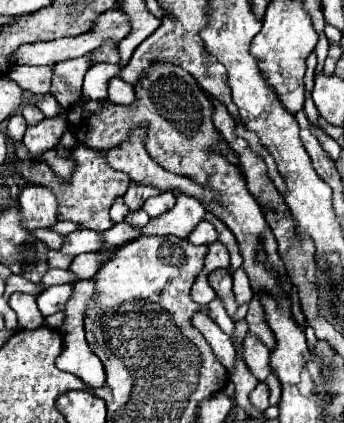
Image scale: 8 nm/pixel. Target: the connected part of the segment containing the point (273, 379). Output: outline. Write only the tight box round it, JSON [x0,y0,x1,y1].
[265,373,281,405]

